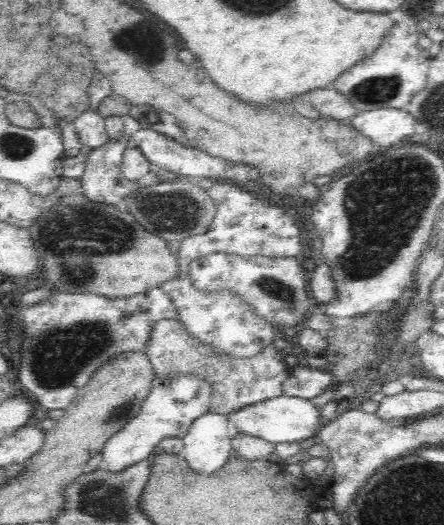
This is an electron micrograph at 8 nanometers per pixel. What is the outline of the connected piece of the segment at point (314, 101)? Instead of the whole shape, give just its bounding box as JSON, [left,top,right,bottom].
[308,88,358,123]

